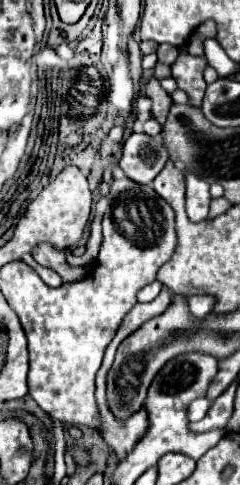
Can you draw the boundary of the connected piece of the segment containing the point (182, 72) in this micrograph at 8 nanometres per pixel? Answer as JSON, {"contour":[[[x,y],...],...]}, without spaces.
{"contour":[[[182,52],[176,58],[176,62],[170,66],[172,78],[176,80],[178,88],[188,94],[188,104],[196,106],[196,108],[202,106],[202,98],[204,98],[204,90],[206,90],[206,82],[202,78],[206,64],[208,62],[204,58],[196,58],[196,56]]]}

